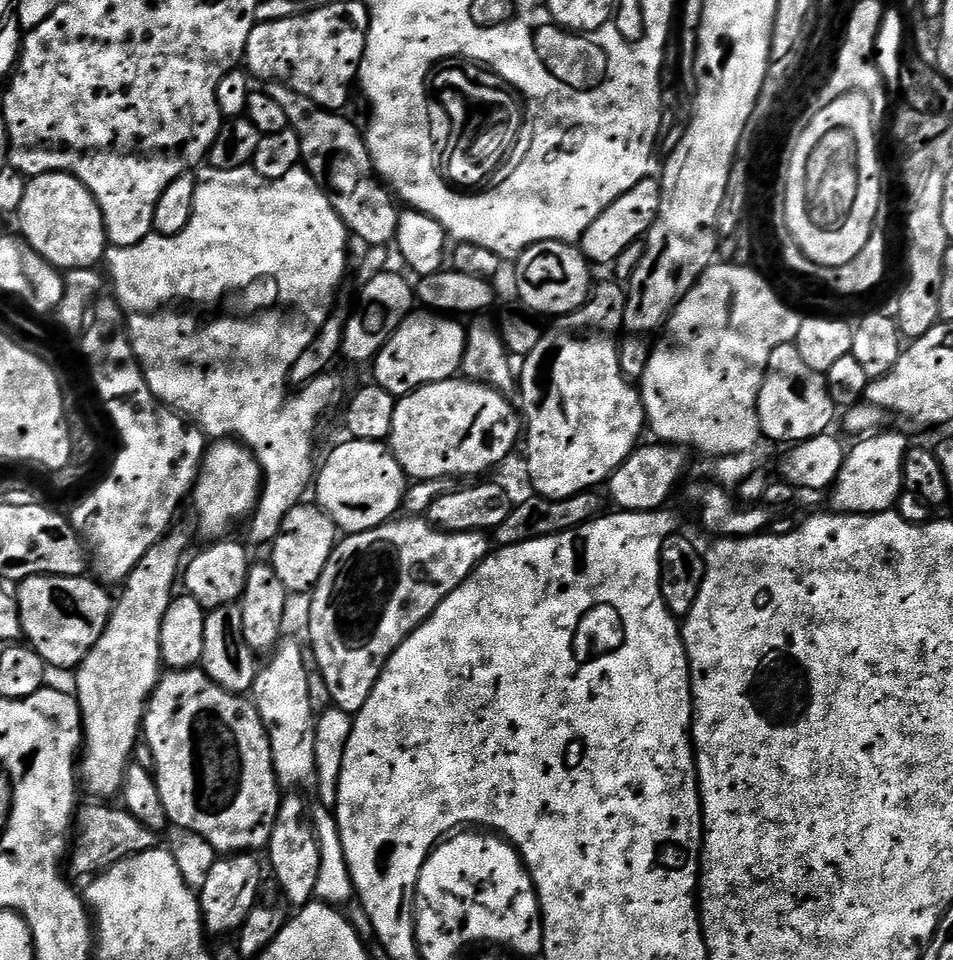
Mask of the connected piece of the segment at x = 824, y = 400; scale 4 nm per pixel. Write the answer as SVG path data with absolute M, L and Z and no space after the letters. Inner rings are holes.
M792 344L778 346L770 354L768 372L758 394L760 431L772 440L781 440L784 446L799 444L829 431L828 423L838 412L828 393L828 381L821 373L810 370L802 354Z

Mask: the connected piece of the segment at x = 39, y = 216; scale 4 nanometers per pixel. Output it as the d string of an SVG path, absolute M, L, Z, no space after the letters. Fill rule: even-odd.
M47 172L31 177L18 213L19 235L44 260L61 270L95 269L106 251L104 215L92 191L68 172Z

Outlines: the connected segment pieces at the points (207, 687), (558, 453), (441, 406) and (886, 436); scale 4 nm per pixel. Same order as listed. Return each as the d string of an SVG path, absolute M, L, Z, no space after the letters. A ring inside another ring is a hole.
M199 667L165 671L160 681L156 683L152 697L148 700L148 708L144 712L142 725L142 740L143 743L148 743L148 748L152 751L152 760L156 763L154 775L158 794L162 794L162 806L166 806L166 814L172 824L184 827L194 835L200 835L218 854L256 854L259 853L259 848L260 851L267 849L274 830L276 815L280 809L282 784L276 779L276 760L274 755L272 756L274 746L268 740L268 731L265 730L262 718L251 699L235 692L227 692L225 688L215 684Z
M597 283L593 287L588 300L578 310L574 310L569 316L559 317L555 321L553 328L549 327L545 331L542 342L530 350L530 354L523 357L521 366L518 368L518 395L520 394L519 403L522 405L523 415L526 417L526 444L528 440L528 480L532 483L531 491L538 496L545 496L547 500L561 500L570 498L579 492L590 492L599 489L601 485L609 480L626 462L626 458L632 452L635 452L641 443L640 435L646 432L646 417L644 414L644 402L640 398L637 385L624 375L620 365L620 339L624 331L624 311L626 310L626 292L619 283L612 284Z
M453 378L415 388L397 399L390 437L392 456L402 466L405 477L416 482L444 480L448 476L479 477L476 476L479 472L488 472L495 464L502 463L515 450L516 443L519 440L521 443L522 416L517 405L510 401L507 395L490 385L467 378Z
M888 431L857 439L856 445L847 449L842 470L830 489L833 513L841 516L873 516L897 507L896 499L904 492L904 456L910 441L903 436L903 431Z

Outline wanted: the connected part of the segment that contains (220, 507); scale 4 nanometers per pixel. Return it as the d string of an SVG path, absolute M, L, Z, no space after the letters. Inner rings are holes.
M235 439L218 440L207 445L204 454L204 463L200 465L200 473L196 476L196 484L190 493L190 504L196 507L200 515L200 532L205 536L205 541L215 542L225 539L239 520L247 521L255 513L262 499L262 469L255 452L244 447Z

